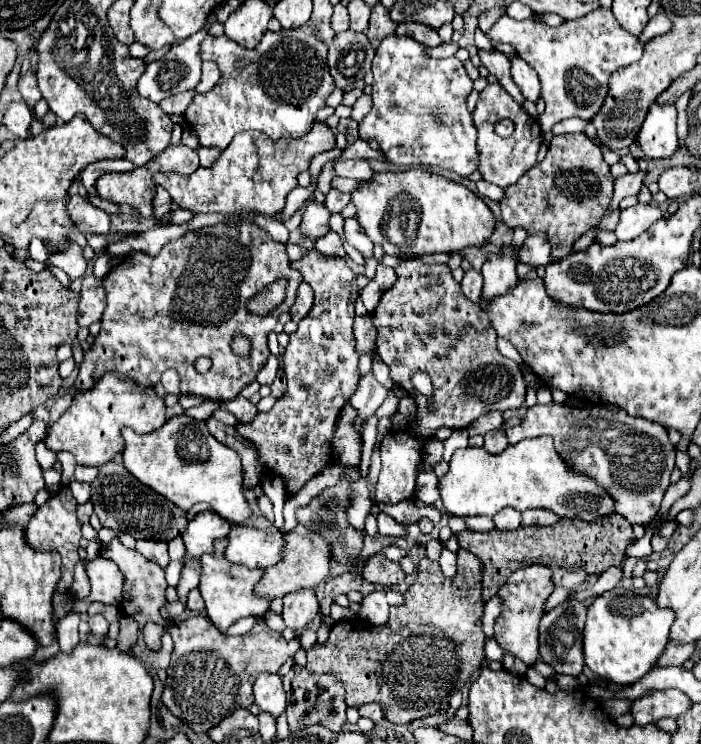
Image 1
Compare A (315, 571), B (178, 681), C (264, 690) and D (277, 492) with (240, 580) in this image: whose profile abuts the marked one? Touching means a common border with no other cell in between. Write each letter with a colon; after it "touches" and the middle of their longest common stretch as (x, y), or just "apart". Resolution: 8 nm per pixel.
A: touches (256, 585)
B: touches (213, 622)
C: apart
D: apart

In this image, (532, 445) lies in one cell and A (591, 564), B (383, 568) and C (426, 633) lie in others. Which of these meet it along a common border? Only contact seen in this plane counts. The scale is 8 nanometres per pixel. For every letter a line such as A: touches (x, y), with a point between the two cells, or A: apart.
A: touches (585, 519)
B: apart
C: apart

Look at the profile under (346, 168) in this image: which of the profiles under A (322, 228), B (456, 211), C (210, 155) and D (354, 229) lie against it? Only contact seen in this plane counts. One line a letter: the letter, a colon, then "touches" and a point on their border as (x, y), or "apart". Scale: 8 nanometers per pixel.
A: apart
B: touches (368, 179)
C: apart
D: apart

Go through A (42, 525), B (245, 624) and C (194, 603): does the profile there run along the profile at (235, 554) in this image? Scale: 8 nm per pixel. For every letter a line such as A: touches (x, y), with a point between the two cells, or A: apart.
A: apart
B: apart
C: apart

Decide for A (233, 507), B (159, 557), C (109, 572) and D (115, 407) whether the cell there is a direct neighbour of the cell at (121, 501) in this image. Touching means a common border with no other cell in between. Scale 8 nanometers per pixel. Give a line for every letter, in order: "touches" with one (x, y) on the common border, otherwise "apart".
A: touches (150, 487)
B: touches (152, 539)
C: apart
D: touches (109, 460)

